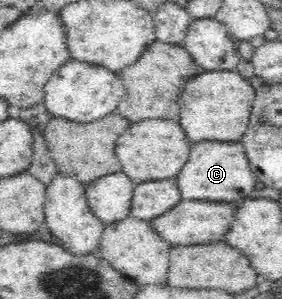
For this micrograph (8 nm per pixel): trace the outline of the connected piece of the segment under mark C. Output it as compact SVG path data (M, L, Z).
M211 140L198 142L192 146L190 162L184 165L184 168L178 172L176 183L180 187L182 198L190 200L211 200L211 201L237 201L246 199L248 194L259 186L257 176L250 168L250 163L241 141L219 141Z

